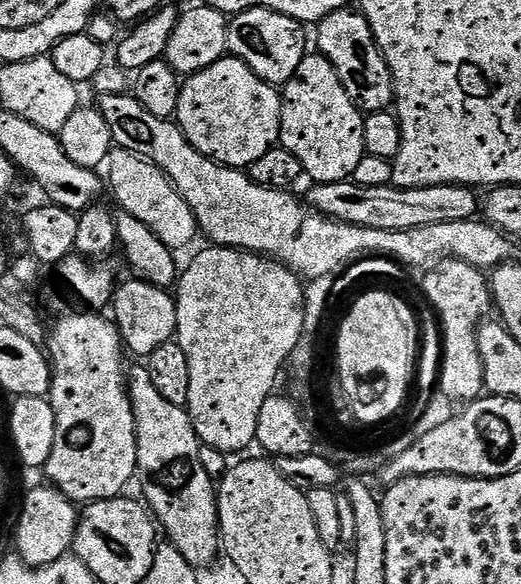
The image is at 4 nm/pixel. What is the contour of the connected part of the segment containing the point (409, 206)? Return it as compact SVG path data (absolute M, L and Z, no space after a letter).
M353 181L340 183L314 183L311 186L308 202L315 211L328 216L341 223L351 223L370 229L384 229L385 231L407 231L417 227L428 225L440 225L448 221L464 221L475 218L480 211L480 199L477 199L475 192L469 187L463 187L457 183L441 183L435 187L369 187L368 185L356 185Z

